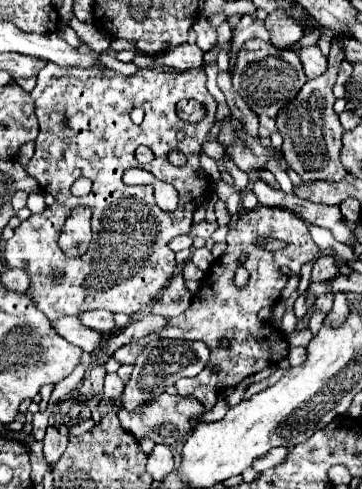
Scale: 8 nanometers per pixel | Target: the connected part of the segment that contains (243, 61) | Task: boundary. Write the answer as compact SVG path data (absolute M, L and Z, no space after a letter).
M253 38L246 41L238 51L238 59L232 71L234 89L246 99L250 109L256 115L268 115L276 117L282 107L290 103L306 83L306 75L302 69L302 63L298 59L298 53L292 49L278 49L270 43L264 43L262 39Z

